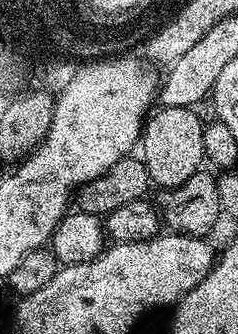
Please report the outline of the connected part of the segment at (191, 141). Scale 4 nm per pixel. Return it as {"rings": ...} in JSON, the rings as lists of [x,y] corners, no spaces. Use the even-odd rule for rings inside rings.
{"rings":[[[163,107],[149,114],[138,144],[148,178],[157,188],[171,189],[182,185],[182,181],[190,181],[194,173],[205,166],[204,150],[202,149],[202,133],[205,120],[195,115],[191,107]]]}

